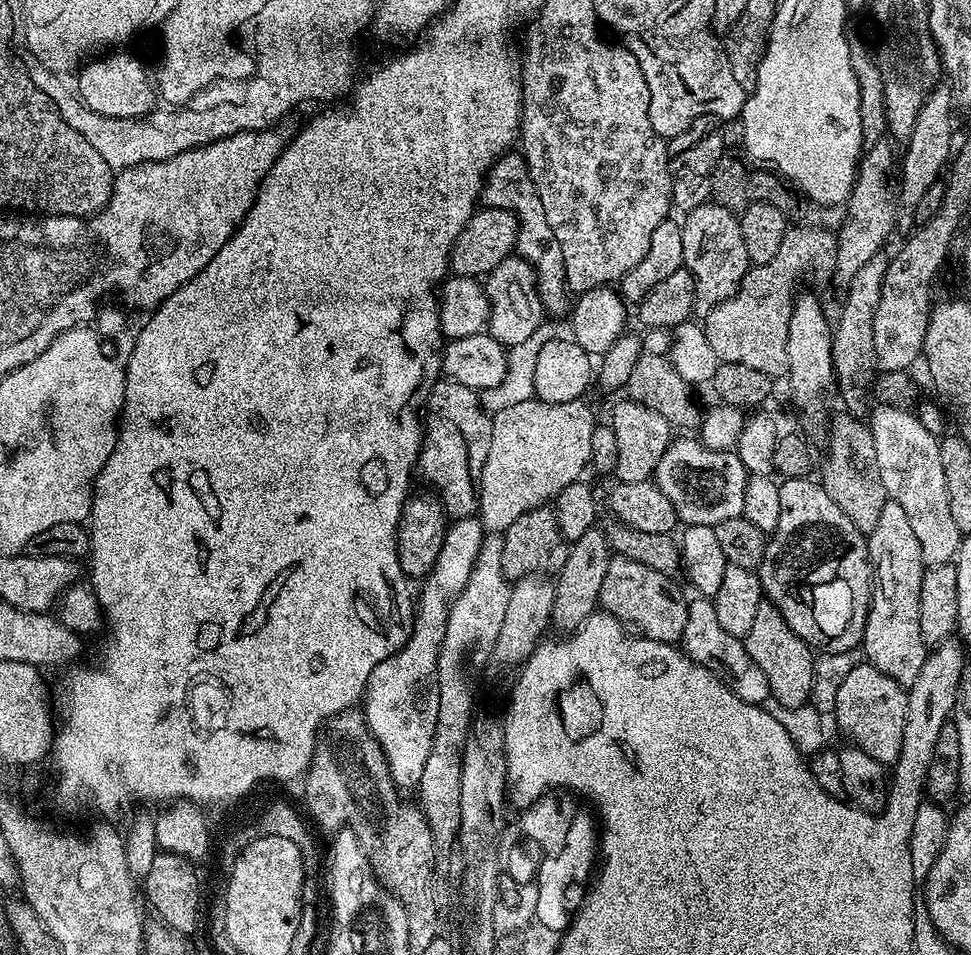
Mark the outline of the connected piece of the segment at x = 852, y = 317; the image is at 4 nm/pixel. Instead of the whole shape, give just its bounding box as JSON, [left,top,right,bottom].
[832,254,889,414]

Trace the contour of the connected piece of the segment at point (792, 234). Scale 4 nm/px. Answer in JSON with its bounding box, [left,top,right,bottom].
[702,226,837,378]

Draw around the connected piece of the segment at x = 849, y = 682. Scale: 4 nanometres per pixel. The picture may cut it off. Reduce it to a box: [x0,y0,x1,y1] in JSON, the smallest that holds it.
[834,663,908,766]

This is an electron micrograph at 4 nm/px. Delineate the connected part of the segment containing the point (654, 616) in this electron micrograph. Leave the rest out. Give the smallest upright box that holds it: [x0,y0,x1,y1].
[599,555,689,645]

